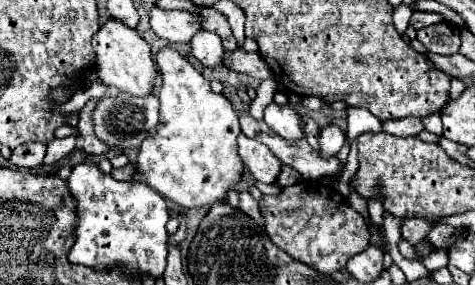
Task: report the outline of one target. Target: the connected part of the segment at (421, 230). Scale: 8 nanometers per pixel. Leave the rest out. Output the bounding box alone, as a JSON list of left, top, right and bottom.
[401,217,434,246]

